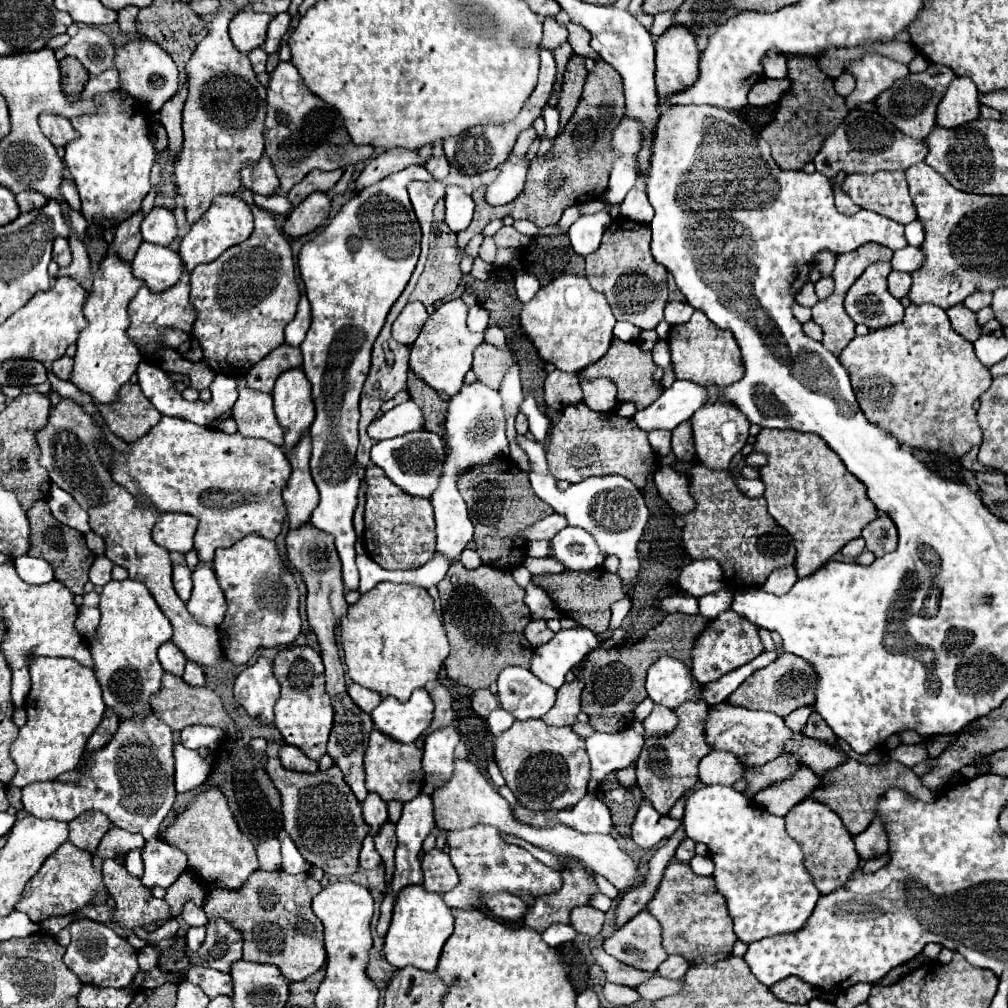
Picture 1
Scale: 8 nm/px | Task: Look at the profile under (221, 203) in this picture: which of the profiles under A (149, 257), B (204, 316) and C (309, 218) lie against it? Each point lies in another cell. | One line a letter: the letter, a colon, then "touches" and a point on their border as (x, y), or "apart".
A: touches (181, 260)
B: touches (231, 245)
C: apart

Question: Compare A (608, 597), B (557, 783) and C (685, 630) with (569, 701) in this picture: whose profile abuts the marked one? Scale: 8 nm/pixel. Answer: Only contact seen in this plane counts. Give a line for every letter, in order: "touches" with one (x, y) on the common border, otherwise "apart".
A: apart
B: touches (554, 725)
C: touches (581, 692)

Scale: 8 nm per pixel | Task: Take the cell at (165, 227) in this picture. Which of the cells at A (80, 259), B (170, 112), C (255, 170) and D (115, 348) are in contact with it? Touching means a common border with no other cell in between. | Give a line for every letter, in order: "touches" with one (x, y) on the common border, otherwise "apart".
A: apart
B: apart
C: apart
D: apart

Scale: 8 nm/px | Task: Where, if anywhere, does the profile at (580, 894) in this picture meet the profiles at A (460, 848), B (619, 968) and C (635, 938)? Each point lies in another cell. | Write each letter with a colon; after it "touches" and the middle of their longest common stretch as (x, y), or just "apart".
A: touches (553, 891)
B: apart
C: apart

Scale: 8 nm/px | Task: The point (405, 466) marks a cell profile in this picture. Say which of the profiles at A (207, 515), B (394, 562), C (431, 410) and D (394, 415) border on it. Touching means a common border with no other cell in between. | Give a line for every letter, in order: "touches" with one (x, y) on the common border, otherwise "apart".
A: apart
B: touches (395, 484)
C: touches (435, 433)
D: touches (400, 434)

